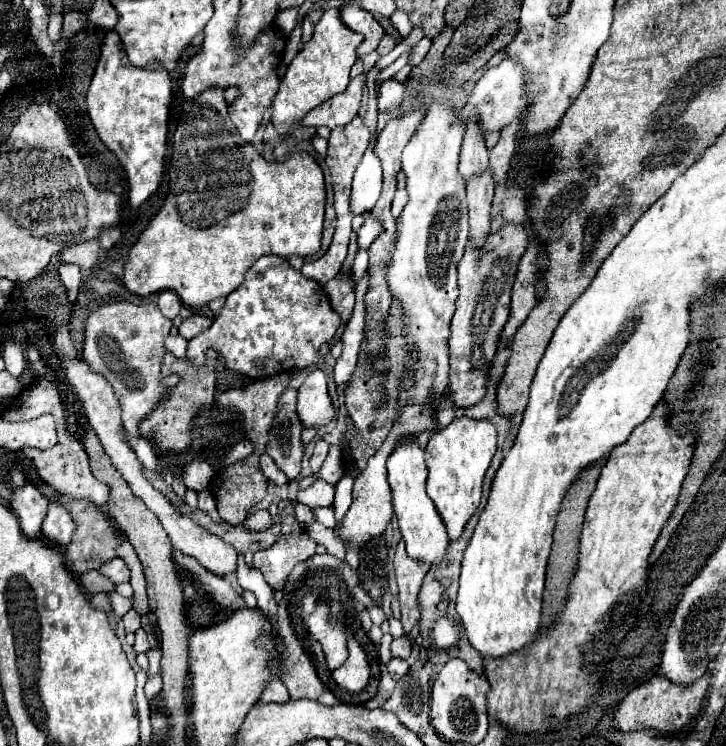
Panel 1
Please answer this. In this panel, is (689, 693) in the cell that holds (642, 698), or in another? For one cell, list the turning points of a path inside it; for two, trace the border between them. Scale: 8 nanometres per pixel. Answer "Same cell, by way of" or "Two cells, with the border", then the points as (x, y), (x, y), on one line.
Same cell, by way of (638, 706)

